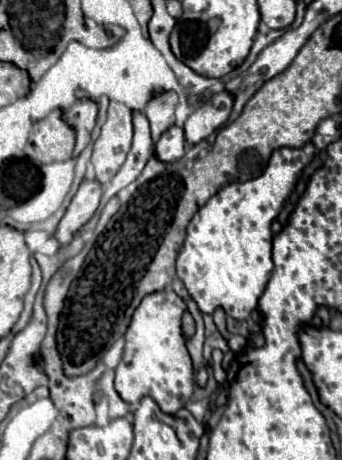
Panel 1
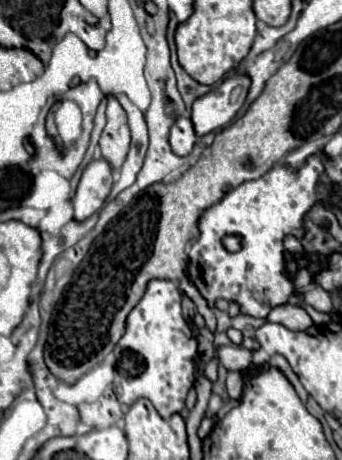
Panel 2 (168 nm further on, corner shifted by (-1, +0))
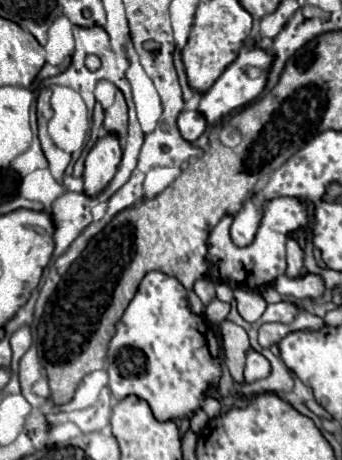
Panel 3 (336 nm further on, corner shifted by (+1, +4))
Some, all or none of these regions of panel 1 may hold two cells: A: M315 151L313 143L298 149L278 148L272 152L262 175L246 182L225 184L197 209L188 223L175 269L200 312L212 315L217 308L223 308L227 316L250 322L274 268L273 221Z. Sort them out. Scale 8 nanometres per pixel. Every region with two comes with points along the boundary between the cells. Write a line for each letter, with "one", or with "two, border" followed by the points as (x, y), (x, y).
A: one

